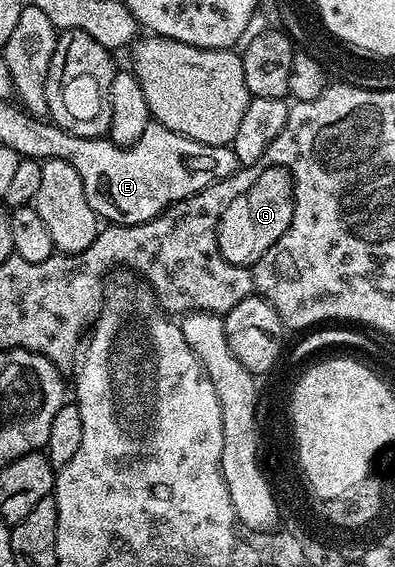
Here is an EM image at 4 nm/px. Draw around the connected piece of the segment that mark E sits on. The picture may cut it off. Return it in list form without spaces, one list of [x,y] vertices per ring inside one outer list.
[[[150,123],[133,145],[113,145],[109,141],[107,145],[96,145],[96,153],[104,153],[104,157],[96,161],[96,173],[84,173],[82,191],[86,191],[86,199],[97,218],[114,225],[141,225],[153,221],[172,205],[193,197],[216,181],[225,181],[238,168],[234,151],[229,146],[198,143],[155,123]]]

